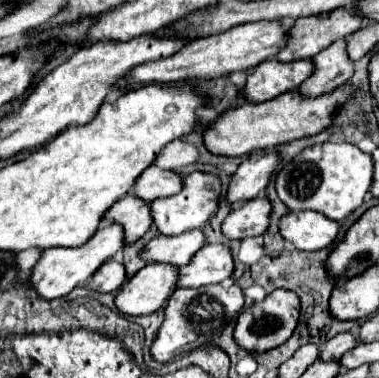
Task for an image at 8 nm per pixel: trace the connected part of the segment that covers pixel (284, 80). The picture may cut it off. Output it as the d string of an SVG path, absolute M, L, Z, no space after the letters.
M265 60L253 72L247 74L245 96L249 102L265 102L283 92L297 90L309 76L315 72L313 60L295 60L295 62L279 62Z

